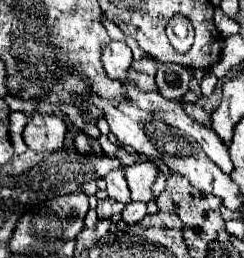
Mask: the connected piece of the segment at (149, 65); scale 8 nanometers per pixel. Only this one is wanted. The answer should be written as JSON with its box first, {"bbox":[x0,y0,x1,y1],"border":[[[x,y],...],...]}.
{"bbox":[132,57,158,75],"border":[[[144,57],[144,59],[132,63],[132,69],[144,71],[144,73],[148,73],[148,75],[156,75],[156,67],[158,67],[158,63],[156,63],[152,57]]]}

